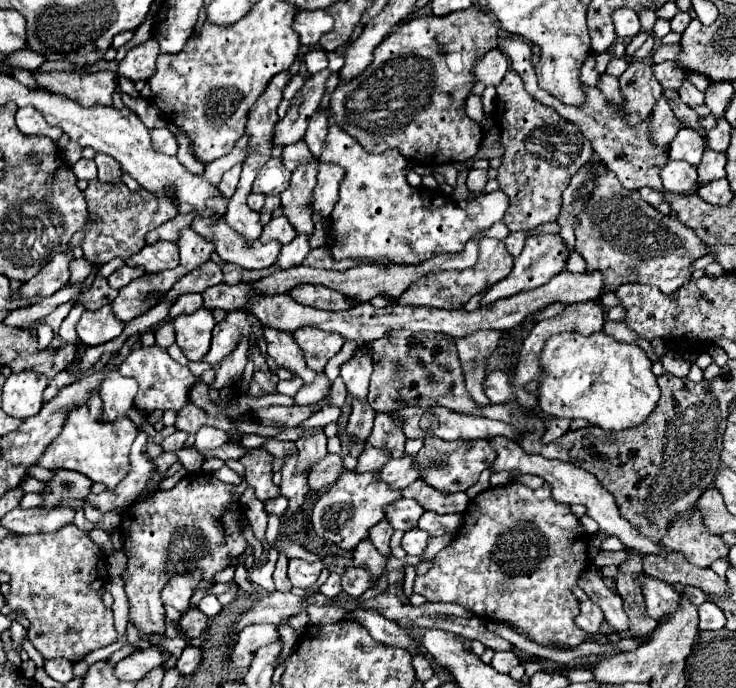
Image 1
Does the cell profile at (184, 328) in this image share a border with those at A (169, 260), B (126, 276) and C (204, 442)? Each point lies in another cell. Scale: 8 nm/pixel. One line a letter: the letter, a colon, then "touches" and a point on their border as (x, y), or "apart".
A: apart
B: apart
C: apart

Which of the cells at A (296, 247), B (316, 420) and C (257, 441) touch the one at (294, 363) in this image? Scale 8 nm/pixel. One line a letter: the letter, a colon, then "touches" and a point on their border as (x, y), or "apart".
A: apart
B: apart
C: apart

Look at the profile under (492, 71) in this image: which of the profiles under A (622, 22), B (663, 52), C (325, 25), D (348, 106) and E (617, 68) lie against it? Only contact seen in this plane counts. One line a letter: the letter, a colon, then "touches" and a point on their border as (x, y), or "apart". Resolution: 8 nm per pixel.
A: apart
B: apart
C: apart
D: touches (477, 59)
E: apart

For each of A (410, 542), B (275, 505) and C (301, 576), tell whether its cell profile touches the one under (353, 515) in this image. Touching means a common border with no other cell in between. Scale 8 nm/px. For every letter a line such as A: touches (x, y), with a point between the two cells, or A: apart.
A: apart
B: apart
C: apart

